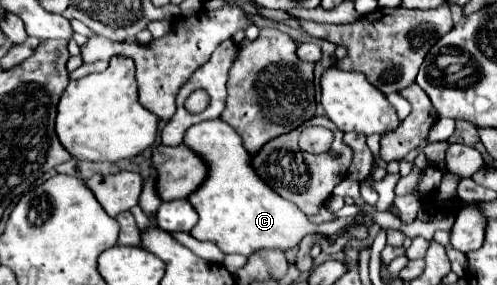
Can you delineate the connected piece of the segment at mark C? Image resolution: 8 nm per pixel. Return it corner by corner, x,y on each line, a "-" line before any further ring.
221,119
201,121
185,131
183,143
191,147
197,155
209,163
209,175
205,183
189,197
195,211
199,213
199,223
193,227
191,235
199,241
215,243
223,253
253,255
261,249
279,249
283,253
291,251
301,243
305,235
322,233
327,236
341,233
347,225
361,223
371,215
361,213
357,217
335,218
320,225
313,225
307,215
287,199
281,199
267,183
257,179
253,167
249,167
249,153
245,151
241,137
231,125

